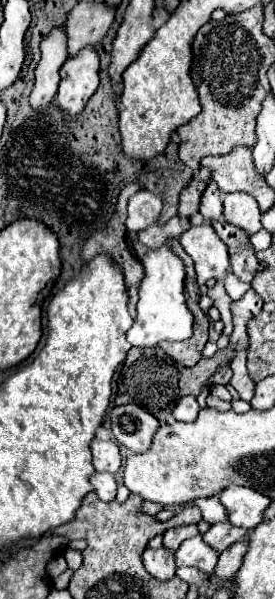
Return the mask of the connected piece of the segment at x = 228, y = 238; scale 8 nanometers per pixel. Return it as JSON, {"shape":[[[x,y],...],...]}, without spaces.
{"shape":[[[223,219],[213,221],[211,225],[229,249],[229,261],[231,261],[233,273],[235,275],[247,275],[247,277],[243,277],[243,281],[247,279],[247,283],[249,283],[249,275],[253,277],[253,273],[257,273],[257,269],[259,269],[259,261],[257,261],[255,251],[249,243],[249,237],[241,229],[227,225],[227,221],[223,221]]]}

